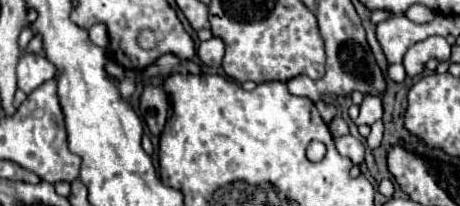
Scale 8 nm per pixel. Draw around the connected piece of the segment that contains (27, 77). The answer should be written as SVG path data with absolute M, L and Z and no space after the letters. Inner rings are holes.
M23 53L17 65L17 85L25 93L31 93L41 83L53 79L55 73L57 73L55 65L51 65L51 61L47 61L45 55Z

